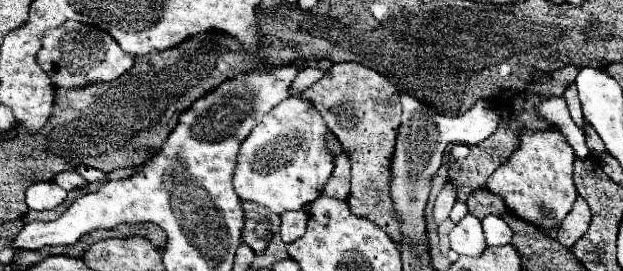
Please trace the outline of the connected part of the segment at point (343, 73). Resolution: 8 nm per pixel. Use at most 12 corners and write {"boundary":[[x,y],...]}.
{"boundary":[[333,64],[303,96],[351,154],[351,212],[399,242],[397,88]]}

